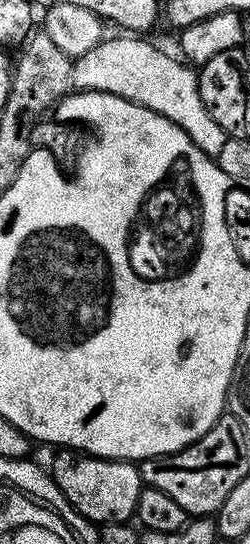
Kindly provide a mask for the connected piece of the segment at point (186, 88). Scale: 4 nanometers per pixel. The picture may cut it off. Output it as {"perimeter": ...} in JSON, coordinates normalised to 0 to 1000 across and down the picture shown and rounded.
{"perimeter":[[[472,64],[412,72],[368,94],[328,105],[292,107],[304,129],[304,156],[316,165],[380,164],[444,171],[516,186],[540,186],[580,200],[636,208],[704,226],[836,289],[868,290],[880,270],[908,259],[904,243],[832,211],[792,165],[792,134],[708,103],[676,105],[600,75],[568,75],[552,64]]]}

